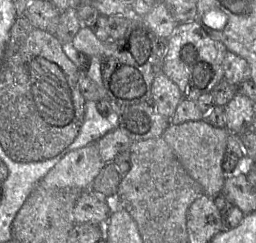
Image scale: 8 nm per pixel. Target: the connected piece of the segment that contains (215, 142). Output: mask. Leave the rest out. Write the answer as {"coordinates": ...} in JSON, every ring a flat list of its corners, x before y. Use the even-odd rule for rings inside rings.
{"coordinates":[[201,119,182,124,169,124,161,137,170,146,186,172,200,184,204,195,215,197,221,194,227,176,222,168,222,162,229,135,226,127,214,127]]}

